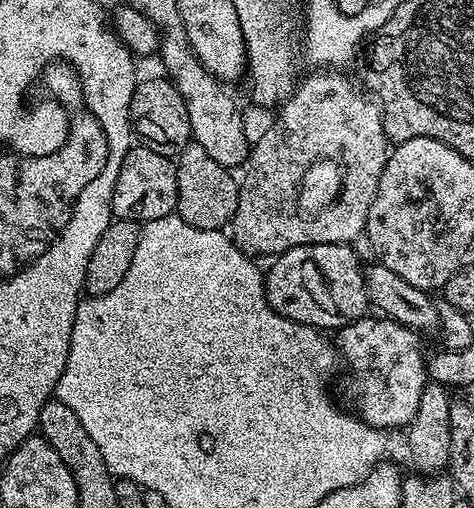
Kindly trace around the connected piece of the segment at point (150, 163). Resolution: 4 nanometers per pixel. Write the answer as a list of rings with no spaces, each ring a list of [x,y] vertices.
[[[140,143],[128,150],[126,159],[118,171],[116,186],[112,192],[112,215],[113,218],[122,221],[146,222],[163,217],[173,216],[176,208],[176,196],[178,195],[178,179],[176,178],[176,167],[171,157],[164,157],[158,151],[148,148]]]

